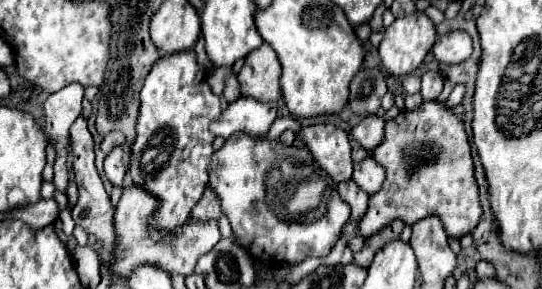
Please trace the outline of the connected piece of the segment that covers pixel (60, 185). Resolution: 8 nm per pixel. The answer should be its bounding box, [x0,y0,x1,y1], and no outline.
[43,84,83,192]

